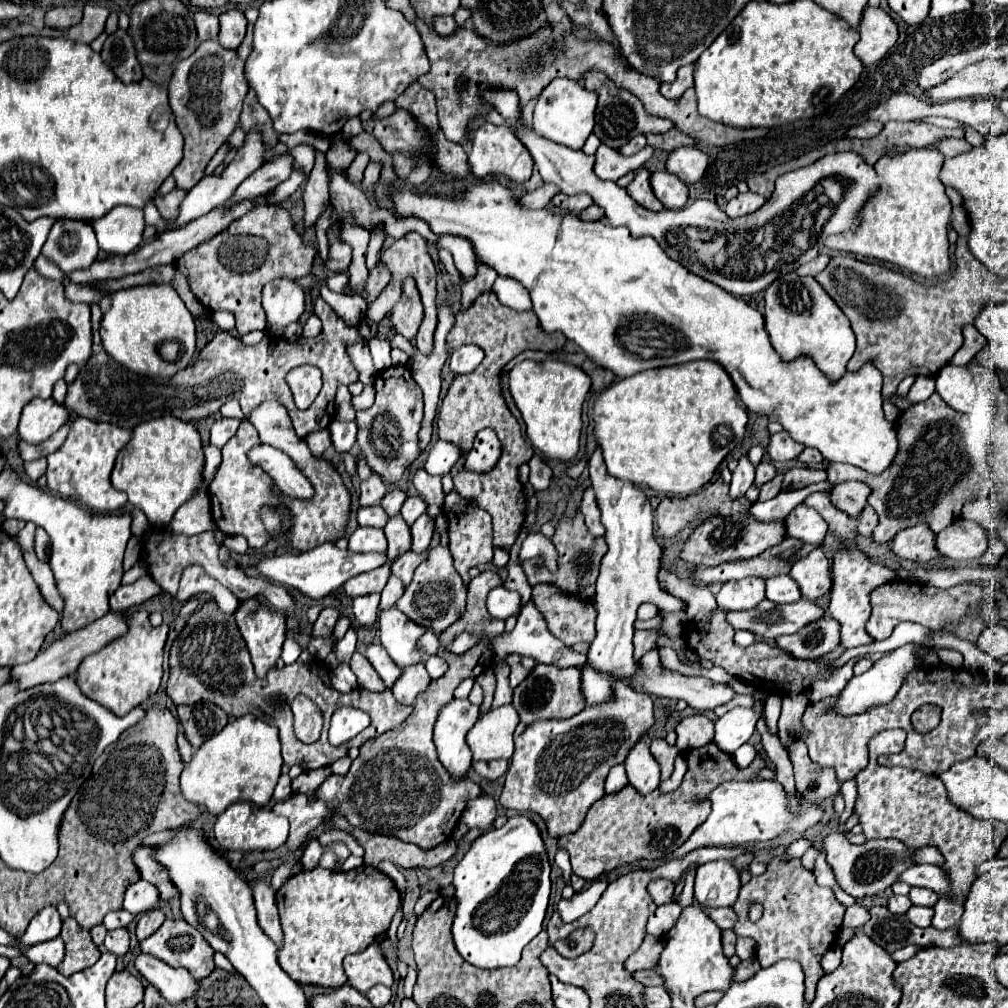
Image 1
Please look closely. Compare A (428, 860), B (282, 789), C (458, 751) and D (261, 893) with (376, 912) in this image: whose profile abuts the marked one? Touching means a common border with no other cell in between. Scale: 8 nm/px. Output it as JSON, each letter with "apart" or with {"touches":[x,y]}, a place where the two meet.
{"A":{"touches":[370,865]},"B":"apart","C":"apart","D":{"touches":[279,919]}}

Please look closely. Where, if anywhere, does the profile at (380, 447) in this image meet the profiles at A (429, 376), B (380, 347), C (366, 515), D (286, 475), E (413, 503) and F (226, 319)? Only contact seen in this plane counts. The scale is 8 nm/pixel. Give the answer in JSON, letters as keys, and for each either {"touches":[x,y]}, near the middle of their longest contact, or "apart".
{"A":{"touches":[423,406]},"B":{"touches":[386,368]},"C":"apart","D":"apart","E":"apart","F":"apart"}

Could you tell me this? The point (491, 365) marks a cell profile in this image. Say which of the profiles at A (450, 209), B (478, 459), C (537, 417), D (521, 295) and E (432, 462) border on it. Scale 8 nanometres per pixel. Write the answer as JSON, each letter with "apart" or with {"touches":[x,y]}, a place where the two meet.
{"A":{"touches":[544,330]},"B":{"touches":[472,448]},"C":{"touches":[530,444]},"D":{"touches":[508,305]},"E":{"touches":[458,447]}}

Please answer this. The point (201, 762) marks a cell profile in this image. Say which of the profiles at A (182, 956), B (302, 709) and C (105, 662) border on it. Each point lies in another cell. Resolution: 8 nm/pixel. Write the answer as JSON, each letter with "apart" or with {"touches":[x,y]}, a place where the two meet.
{"A":"apart","B":"apart","C":"apart"}

